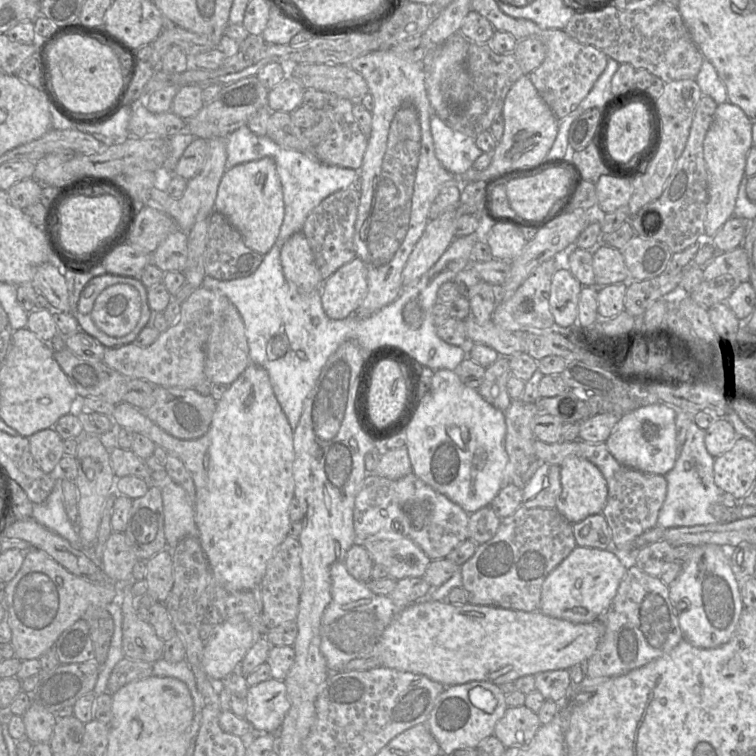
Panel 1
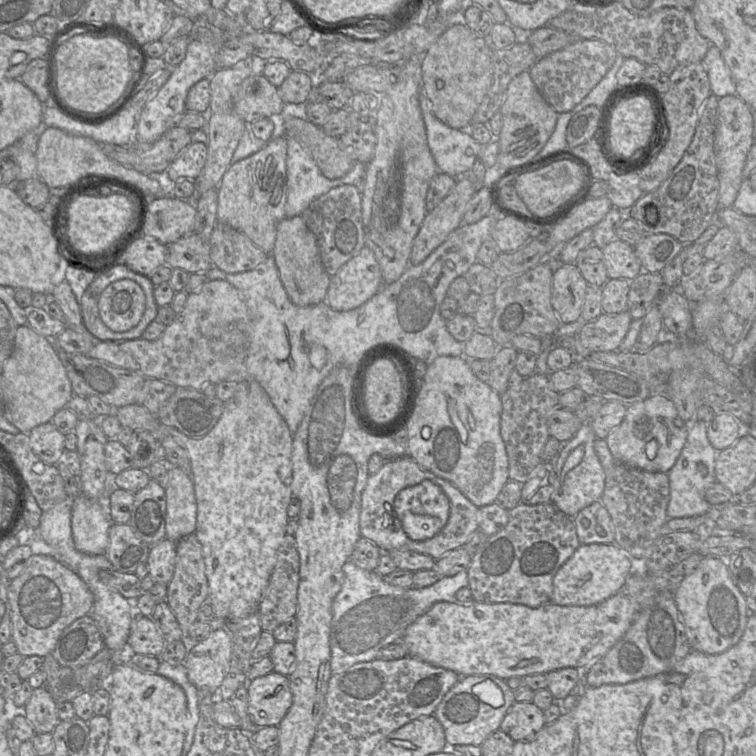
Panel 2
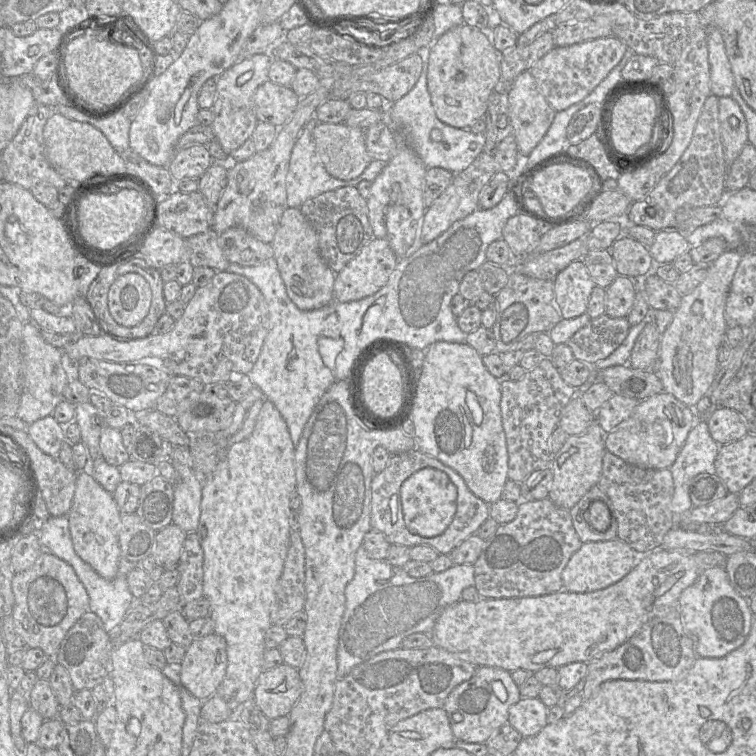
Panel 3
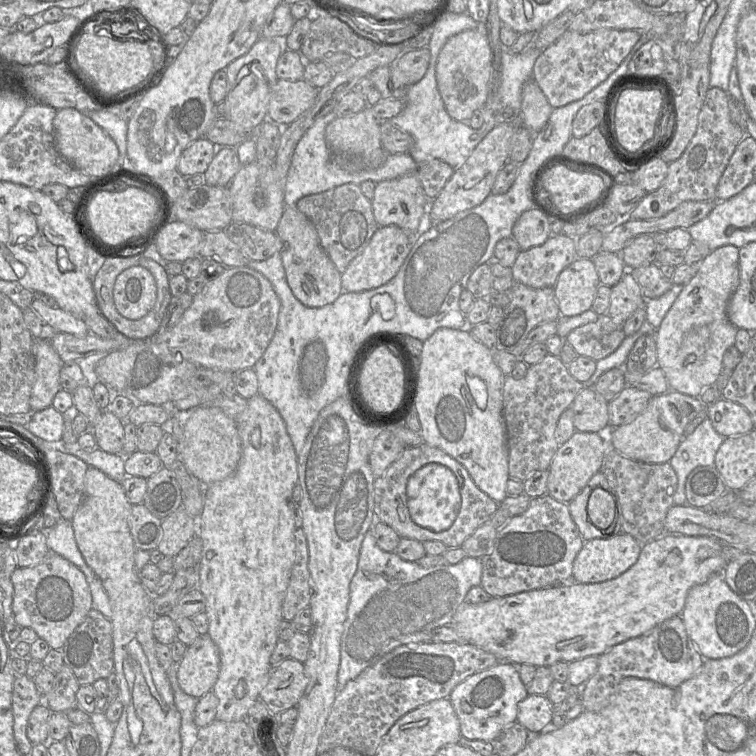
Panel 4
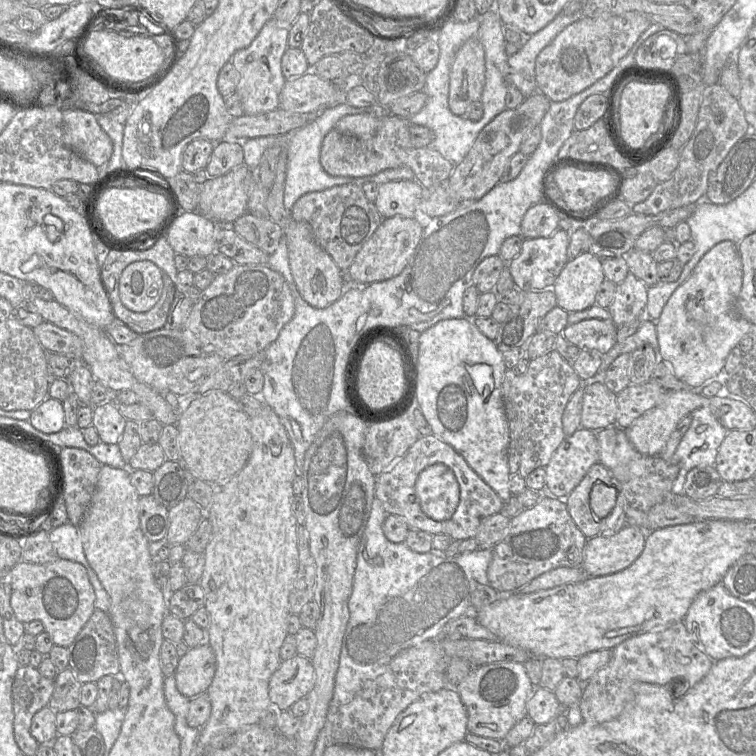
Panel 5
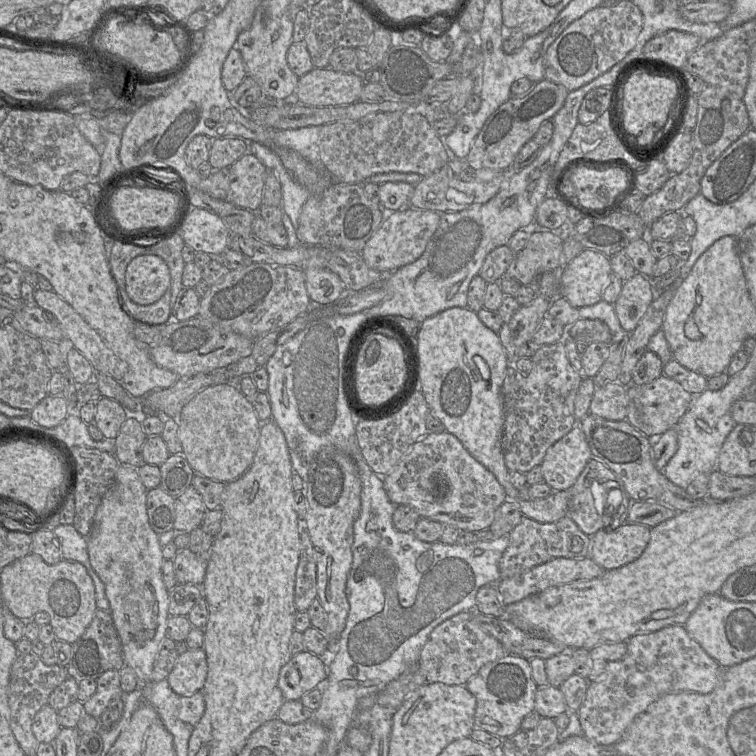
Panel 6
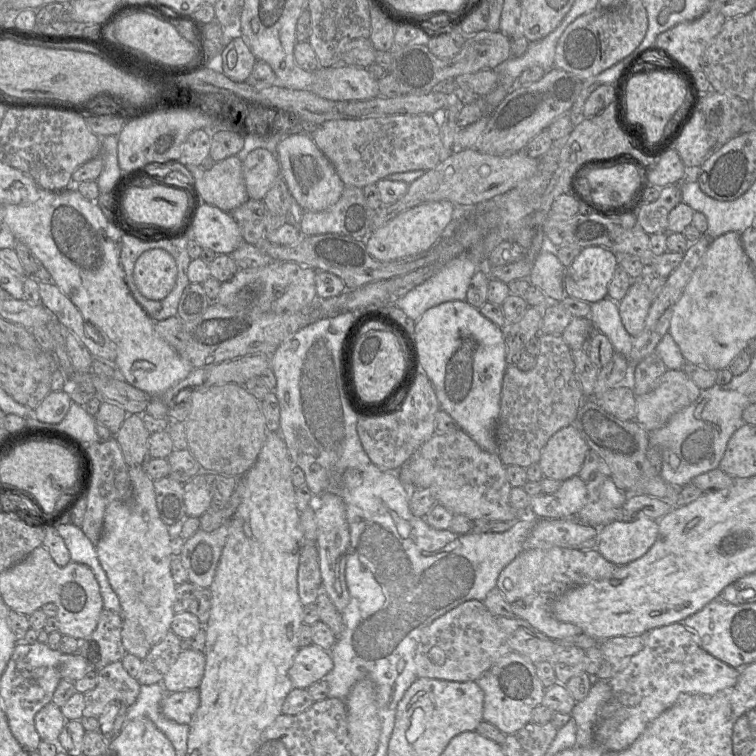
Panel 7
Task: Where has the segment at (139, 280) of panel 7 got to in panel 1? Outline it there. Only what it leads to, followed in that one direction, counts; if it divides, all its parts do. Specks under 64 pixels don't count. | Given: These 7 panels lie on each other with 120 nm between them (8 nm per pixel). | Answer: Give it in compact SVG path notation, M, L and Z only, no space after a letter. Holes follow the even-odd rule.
M114 284L96 298L91 319L96 327L111 337L129 334L141 315L139 292L129 284Z

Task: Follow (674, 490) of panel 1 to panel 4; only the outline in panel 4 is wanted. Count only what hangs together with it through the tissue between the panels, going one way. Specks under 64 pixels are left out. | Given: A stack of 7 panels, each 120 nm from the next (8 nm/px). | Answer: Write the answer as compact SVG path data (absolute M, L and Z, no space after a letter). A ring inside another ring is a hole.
M708 417L690 435L683 437L669 461L678 478L674 494L675 505L687 504L685 485L688 475L697 467L714 465L716 453L724 439L714 429Z

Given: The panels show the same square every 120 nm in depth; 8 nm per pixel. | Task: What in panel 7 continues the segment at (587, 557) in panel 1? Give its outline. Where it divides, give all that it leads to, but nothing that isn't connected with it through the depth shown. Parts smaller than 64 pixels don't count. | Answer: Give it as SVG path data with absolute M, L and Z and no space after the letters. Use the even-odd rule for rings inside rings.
M642 517L599 528L597 550L609 562L624 566L645 555L658 537L657 520Z

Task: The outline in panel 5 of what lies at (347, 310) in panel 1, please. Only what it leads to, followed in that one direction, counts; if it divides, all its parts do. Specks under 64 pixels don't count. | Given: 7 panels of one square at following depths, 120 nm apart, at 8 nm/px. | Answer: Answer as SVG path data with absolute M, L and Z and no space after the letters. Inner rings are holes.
M400 215L383 219L373 235L357 253L345 273L347 279L356 285L367 285L398 276L409 263L420 242L423 228L415 218Z

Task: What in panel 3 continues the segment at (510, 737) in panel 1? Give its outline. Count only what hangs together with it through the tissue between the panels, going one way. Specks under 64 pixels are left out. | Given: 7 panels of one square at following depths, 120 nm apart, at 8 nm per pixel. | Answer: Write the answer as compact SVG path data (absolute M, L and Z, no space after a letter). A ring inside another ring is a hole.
M522 698L509 708L508 723L523 737L538 734L546 725L548 707L538 698Z

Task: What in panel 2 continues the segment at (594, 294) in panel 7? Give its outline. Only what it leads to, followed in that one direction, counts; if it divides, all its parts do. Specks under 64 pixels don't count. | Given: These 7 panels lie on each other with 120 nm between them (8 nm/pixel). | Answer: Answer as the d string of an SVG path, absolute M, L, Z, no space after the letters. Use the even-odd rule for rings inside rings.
M575 263L554 264L551 303L562 324L580 319L588 285Z

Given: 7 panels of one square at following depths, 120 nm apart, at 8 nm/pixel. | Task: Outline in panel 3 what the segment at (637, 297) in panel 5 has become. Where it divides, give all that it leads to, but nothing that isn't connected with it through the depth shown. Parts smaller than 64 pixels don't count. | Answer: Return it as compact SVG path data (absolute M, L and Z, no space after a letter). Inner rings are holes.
M618 275L606 288L606 311L610 317L627 317L637 293L637 281Z

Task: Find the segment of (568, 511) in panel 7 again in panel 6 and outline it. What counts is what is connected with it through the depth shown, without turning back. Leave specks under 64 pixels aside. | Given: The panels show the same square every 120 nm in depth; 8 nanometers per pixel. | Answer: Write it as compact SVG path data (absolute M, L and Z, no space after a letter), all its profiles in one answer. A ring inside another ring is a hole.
M553 491L548 497L516 501L523 517L532 518L540 523L557 522L568 514L570 491Z

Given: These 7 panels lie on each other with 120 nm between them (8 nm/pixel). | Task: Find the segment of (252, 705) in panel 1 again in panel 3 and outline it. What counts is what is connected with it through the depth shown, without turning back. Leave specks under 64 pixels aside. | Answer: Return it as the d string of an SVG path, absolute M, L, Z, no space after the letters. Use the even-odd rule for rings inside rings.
M282 663L260 674L254 688L254 699L263 714L273 720L288 716L302 691L299 669Z

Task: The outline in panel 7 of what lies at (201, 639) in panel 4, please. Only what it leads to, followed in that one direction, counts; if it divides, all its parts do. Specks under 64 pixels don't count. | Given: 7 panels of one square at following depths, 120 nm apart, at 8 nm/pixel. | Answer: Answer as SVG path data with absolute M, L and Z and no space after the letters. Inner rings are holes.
M194 649L181 651L164 676L162 685L169 693L198 689L204 675L205 662L202 651Z

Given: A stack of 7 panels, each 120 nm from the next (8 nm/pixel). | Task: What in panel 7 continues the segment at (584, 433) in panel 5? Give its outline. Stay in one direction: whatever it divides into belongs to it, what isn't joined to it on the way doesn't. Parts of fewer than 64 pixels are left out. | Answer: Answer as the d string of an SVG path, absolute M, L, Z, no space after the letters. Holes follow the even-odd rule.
M573 424L558 430L541 452L539 465L544 477L564 482L578 475L589 450Z

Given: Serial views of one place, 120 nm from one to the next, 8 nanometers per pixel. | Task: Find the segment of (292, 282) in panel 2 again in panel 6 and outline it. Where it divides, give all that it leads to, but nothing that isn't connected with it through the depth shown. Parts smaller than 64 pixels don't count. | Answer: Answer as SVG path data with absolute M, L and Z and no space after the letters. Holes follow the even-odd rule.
M307 268L304 276L312 306L330 306L346 291L338 275L329 269Z

